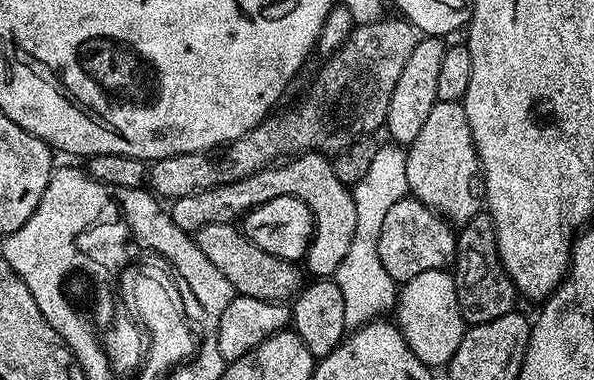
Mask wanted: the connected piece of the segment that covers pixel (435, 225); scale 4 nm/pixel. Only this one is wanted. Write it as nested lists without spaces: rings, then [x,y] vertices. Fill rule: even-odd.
[[[407,195],[392,205],[378,241],[384,269],[394,282],[409,283],[412,277],[432,269],[444,269],[455,260],[456,238],[451,226],[418,199]],[[448,262],[448,264],[446,264]]]

